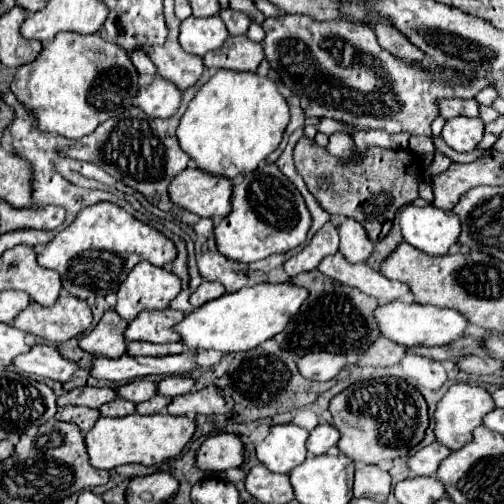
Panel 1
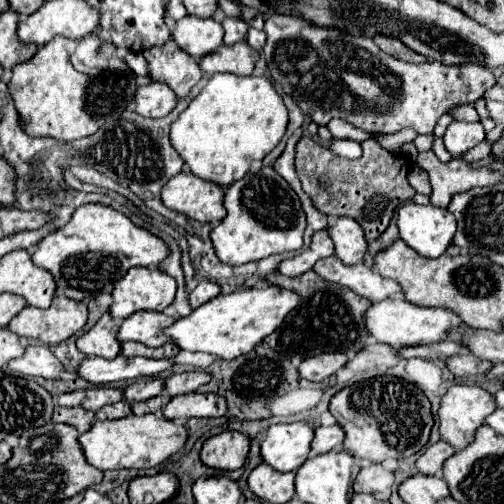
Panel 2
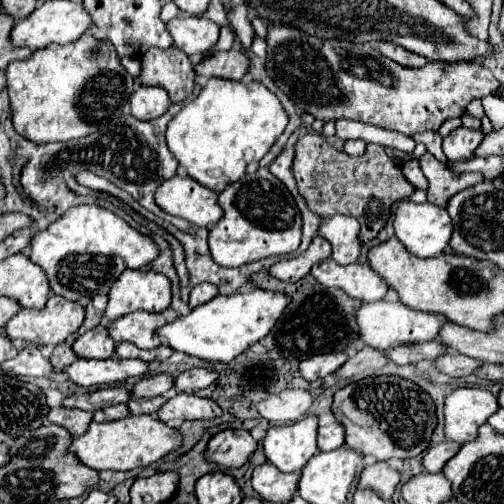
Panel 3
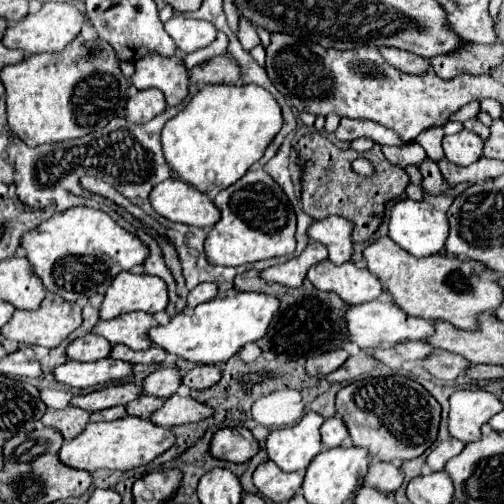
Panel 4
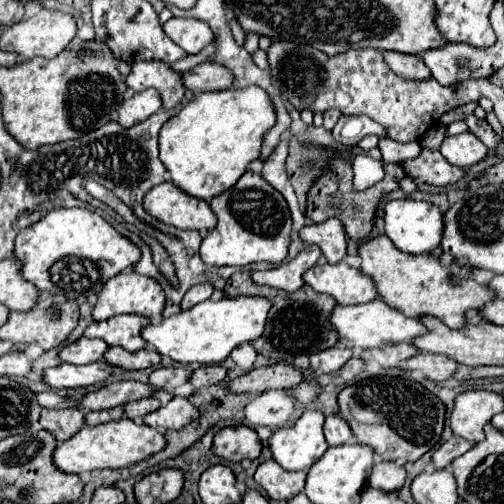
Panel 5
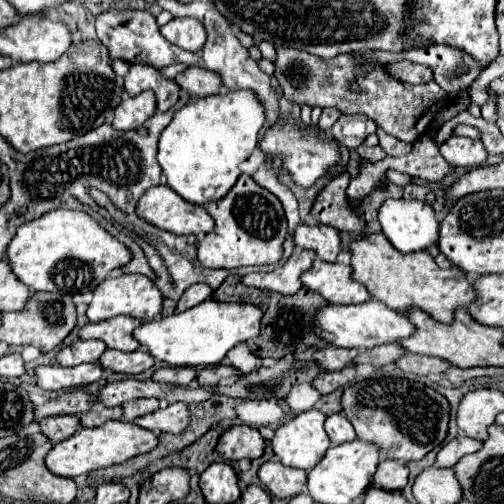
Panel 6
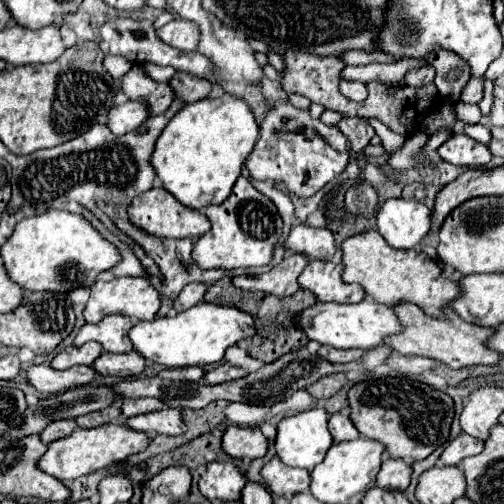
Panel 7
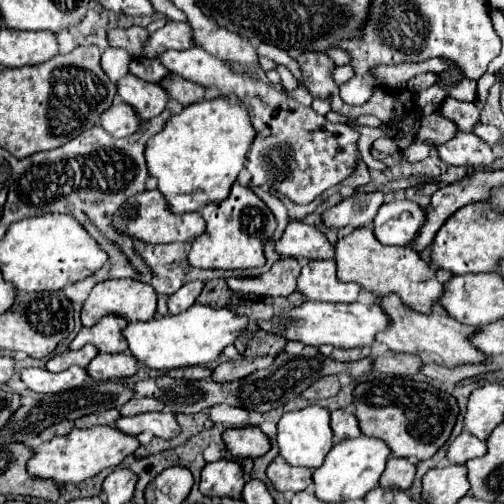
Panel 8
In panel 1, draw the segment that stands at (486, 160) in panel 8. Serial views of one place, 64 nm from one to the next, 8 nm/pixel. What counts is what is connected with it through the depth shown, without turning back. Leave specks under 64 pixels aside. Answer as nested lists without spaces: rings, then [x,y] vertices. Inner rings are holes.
[[[458,116],[446,122],[442,130],[444,142],[458,152],[470,152],[474,150],[484,136],[484,124],[480,118],[466,118]]]

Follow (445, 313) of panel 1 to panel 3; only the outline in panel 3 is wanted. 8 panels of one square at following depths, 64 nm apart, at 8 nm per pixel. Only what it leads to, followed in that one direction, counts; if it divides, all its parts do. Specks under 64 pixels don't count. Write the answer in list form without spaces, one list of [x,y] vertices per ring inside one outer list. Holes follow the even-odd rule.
[[[378,300],[378,302],[362,304],[362,308],[356,310],[356,324],[358,324],[358,336],[360,336],[360,340],[366,346],[380,348],[380,350],[396,348],[396,346],[408,344],[408,342],[414,344],[414,342],[436,340],[444,322],[446,322],[444,316],[410,310],[402,302],[388,302],[388,300]]]

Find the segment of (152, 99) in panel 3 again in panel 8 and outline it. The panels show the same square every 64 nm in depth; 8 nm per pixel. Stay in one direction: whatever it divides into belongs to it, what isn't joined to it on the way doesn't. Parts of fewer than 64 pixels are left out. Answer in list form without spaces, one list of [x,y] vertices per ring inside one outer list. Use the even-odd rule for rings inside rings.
[[[120,102],[120,104],[112,104],[112,108],[108,108],[106,112],[102,112],[100,116],[100,126],[116,138],[126,138],[132,132],[136,132],[136,128],[140,126],[140,120],[136,120],[136,112]]]

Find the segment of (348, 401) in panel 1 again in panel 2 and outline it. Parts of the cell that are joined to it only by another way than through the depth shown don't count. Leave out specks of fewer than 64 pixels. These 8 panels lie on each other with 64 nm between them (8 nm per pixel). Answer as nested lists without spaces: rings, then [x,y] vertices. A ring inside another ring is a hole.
[[[388,374],[342,388],[332,398],[330,412],[346,432],[344,450],[356,458],[368,458],[372,462],[408,458],[420,452],[428,444],[430,430],[434,426],[426,394],[412,382]]]

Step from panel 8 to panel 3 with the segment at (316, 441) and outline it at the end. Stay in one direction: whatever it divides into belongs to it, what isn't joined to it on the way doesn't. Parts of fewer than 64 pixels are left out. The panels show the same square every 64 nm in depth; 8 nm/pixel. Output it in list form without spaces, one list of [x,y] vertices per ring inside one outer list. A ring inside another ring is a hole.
[[[306,416],[292,426],[274,426],[264,438],[266,458],[282,472],[296,472],[318,452],[318,416]]]

